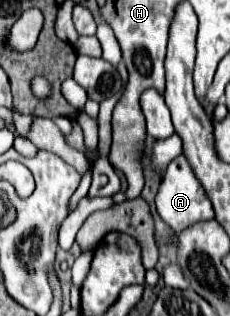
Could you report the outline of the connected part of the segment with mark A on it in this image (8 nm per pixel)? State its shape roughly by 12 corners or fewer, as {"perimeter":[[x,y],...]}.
{"perimeter":[[184,155],[168,165],[156,209],[174,233],[214,219]]}

